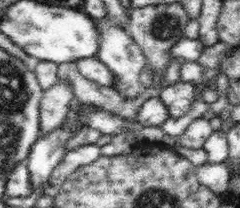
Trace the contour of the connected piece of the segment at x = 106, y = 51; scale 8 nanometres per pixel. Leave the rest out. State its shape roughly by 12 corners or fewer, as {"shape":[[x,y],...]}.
{"shape":[[96,22],[96,58],[119,77],[119,93],[136,98],[143,90],[143,50],[123,28]]}

